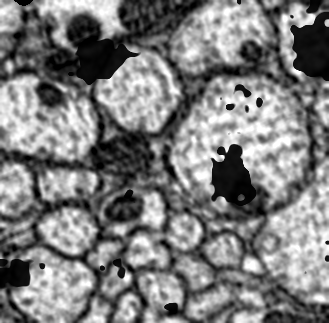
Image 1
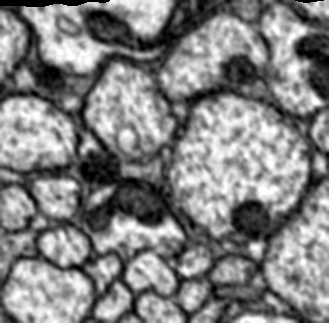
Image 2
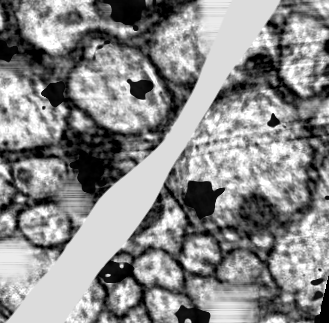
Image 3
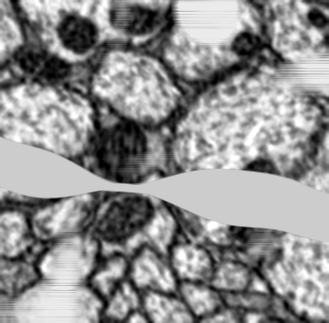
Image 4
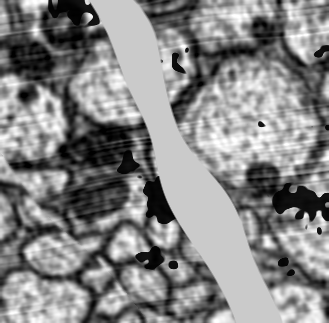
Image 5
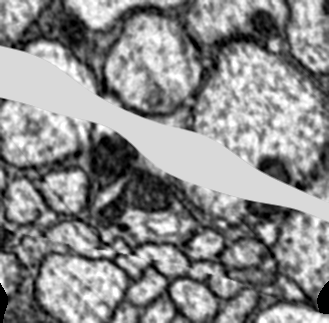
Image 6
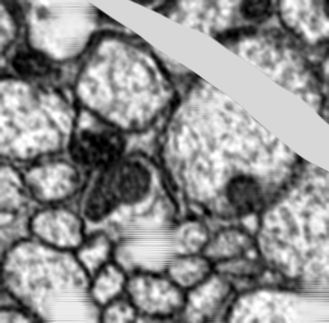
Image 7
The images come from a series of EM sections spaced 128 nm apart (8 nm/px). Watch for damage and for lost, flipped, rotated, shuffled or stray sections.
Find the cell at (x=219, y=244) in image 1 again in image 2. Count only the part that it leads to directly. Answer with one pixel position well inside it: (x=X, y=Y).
(x=231, y=270)

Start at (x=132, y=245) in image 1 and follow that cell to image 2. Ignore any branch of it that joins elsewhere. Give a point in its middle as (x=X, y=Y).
(x=148, y=272)

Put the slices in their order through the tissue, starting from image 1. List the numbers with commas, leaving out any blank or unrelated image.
1, 5, 4, 3, 7, 6, 2

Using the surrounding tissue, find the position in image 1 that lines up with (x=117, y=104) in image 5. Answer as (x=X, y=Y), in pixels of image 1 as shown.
(x=138, y=110)

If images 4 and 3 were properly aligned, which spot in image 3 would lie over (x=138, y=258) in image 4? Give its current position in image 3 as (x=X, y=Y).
(x=142, y=257)

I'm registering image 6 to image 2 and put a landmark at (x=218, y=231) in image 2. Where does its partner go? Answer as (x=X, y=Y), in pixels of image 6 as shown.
(x=231, y=217)

